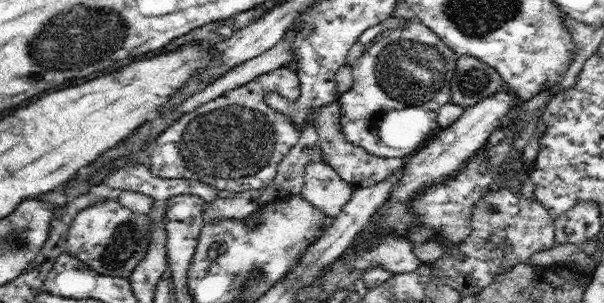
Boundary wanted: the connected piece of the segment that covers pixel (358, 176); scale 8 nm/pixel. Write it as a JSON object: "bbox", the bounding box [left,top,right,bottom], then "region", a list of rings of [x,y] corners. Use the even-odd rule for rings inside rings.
{"bbox":[314,102,406,189],"region":[[[336,102],[321,108],[319,115],[314,119],[314,126],[319,134],[320,146],[323,150],[322,161],[331,166],[339,175],[339,178],[352,182],[355,189],[359,189],[389,179],[393,173],[397,173],[397,169],[406,165],[404,158],[379,157],[347,140],[345,134],[343,134],[341,117],[343,117],[343,114],[341,114],[340,106]]]}

